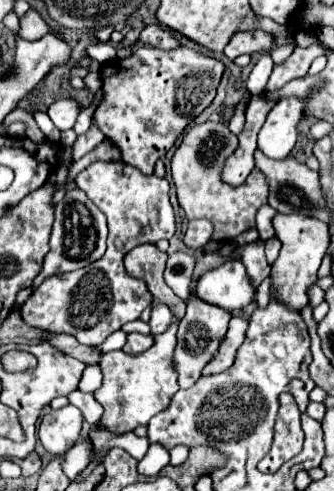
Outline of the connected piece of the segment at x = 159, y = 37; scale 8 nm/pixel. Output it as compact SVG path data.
M159 24L157 26L147 26L141 32L141 42L149 44L153 48L161 48L161 50L173 50L173 48L181 46L181 40L175 38L173 34L169 34L169 30L161 28Z

